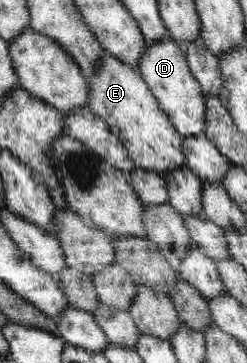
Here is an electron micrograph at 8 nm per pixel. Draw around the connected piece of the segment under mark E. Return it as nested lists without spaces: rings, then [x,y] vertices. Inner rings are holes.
[[[107,51],[96,66],[90,82],[90,106],[88,110],[105,120],[110,131],[122,141],[127,154],[142,169],[164,178],[171,169],[187,167],[183,151],[182,135],[176,131],[168,115],[160,108],[154,93],[146,84],[138,67],[119,62]]]

